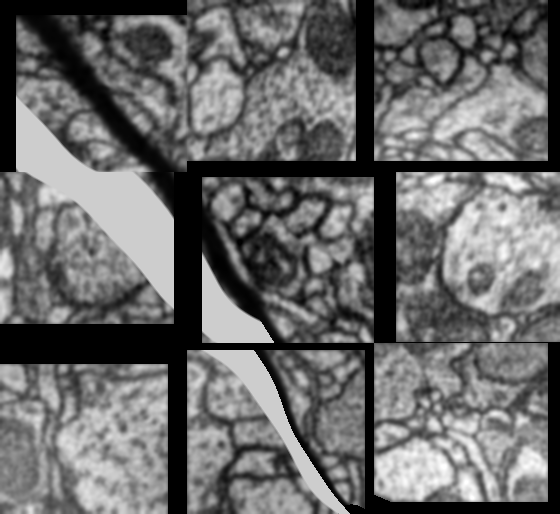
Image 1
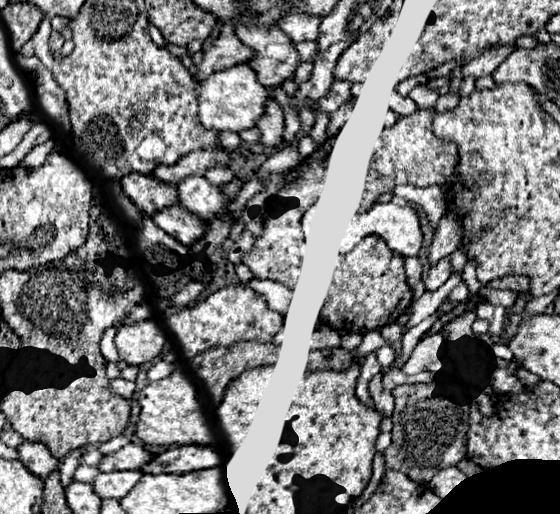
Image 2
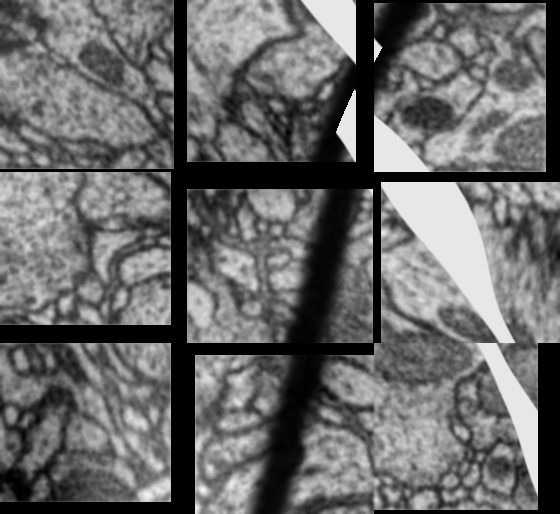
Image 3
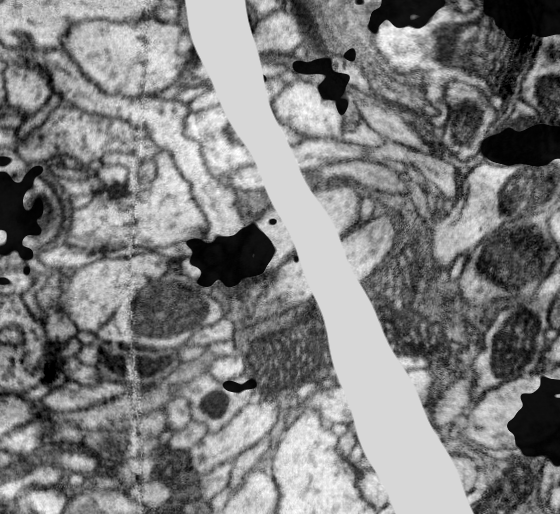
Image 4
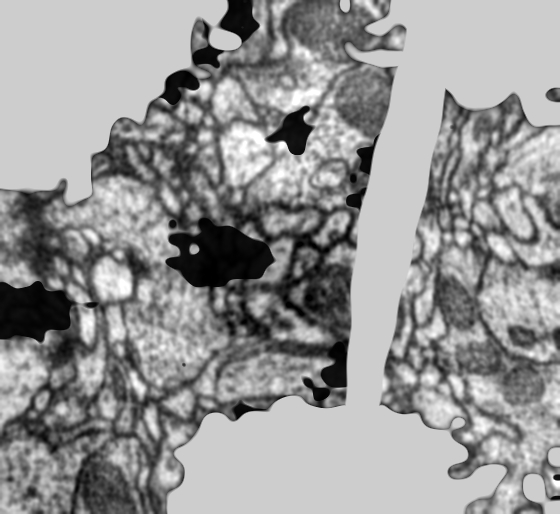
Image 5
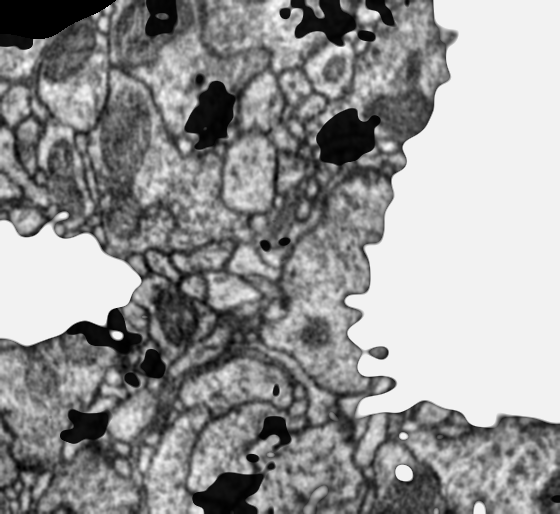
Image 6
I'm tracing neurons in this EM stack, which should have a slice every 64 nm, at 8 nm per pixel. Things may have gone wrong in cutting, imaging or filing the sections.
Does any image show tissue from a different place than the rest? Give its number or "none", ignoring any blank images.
4

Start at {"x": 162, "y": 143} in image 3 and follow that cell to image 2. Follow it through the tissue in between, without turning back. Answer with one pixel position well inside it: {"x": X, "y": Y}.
{"x": 340, "y": 94}

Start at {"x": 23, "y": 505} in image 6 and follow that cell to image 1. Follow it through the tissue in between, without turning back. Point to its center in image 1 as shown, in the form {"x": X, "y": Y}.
{"x": 433, "y": 426}

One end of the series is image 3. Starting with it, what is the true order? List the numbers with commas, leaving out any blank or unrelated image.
3, 2, 1, 5, 6

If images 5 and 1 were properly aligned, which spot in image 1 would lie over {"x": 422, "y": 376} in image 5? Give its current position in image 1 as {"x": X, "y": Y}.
{"x": 326, "y": 318}

